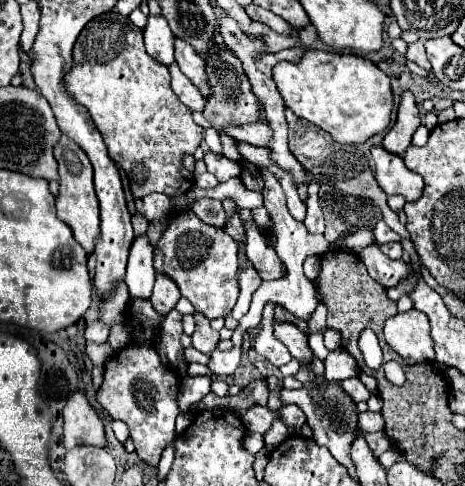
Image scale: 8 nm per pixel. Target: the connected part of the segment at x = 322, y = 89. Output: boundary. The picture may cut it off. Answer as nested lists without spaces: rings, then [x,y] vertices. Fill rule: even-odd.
[[[306,50],[298,62],[278,62],[272,78],[286,106],[298,116],[332,134],[340,144],[364,142],[390,124],[392,90],[388,76],[370,60],[356,54]]]

